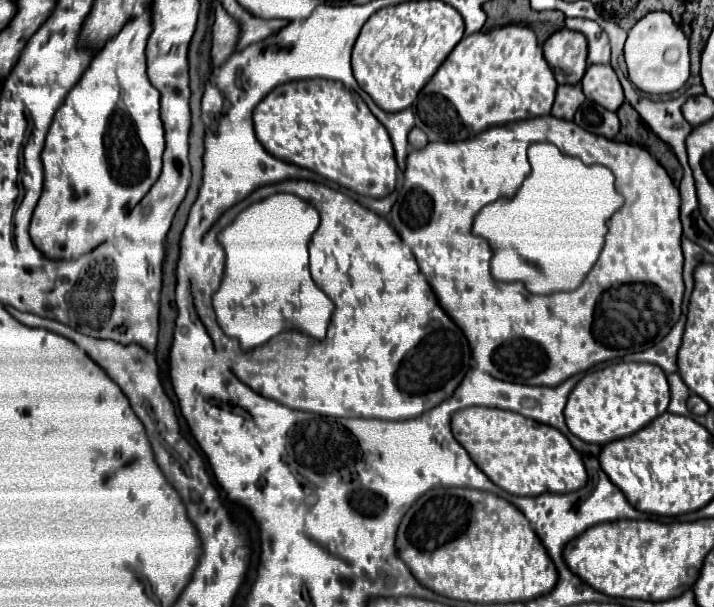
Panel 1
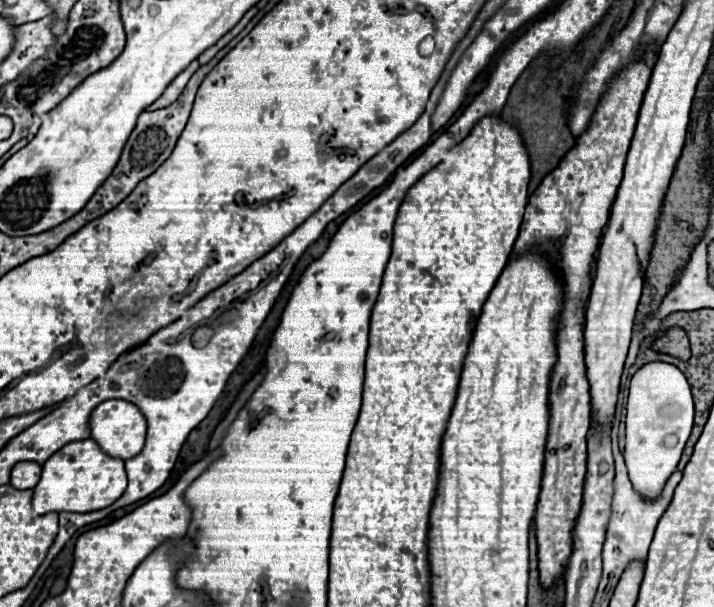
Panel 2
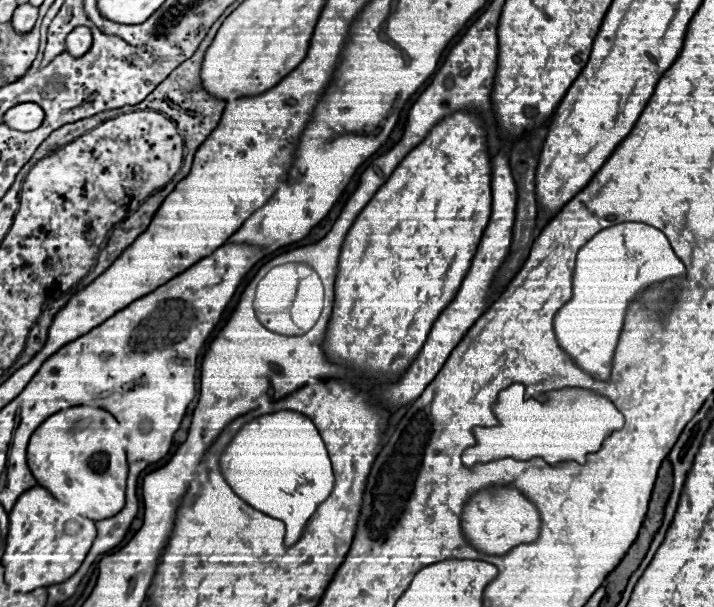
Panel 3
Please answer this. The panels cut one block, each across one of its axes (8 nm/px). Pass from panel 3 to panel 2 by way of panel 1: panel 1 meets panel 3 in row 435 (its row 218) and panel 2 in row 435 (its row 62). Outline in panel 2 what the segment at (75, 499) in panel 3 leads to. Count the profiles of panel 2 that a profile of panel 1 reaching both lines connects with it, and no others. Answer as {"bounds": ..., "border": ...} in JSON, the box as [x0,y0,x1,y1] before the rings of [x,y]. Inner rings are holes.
{"bounds":[90,400,146,460],"border":[[[104,400],[98,404],[90,416],[90,438],[94,438],[108,456],[120,456],[122,460],[134,458],[144,448],[146,438],[146,418],[144,414],[128,400]]]}

